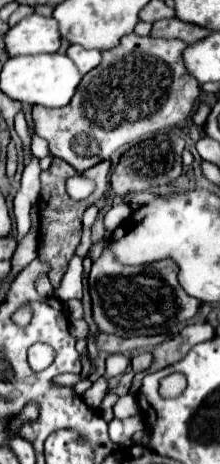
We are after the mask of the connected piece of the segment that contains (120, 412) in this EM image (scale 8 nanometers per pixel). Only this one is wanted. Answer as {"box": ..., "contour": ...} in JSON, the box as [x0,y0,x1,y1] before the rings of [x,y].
{"box":[113,394,139,418],"contour":[[[133,394],[121,396],[119,402],[113,406],[113,414],[115,414],[115,418],[129,418],[133,414],[139,414],[139,406],[137,406],[135,396]]]}

